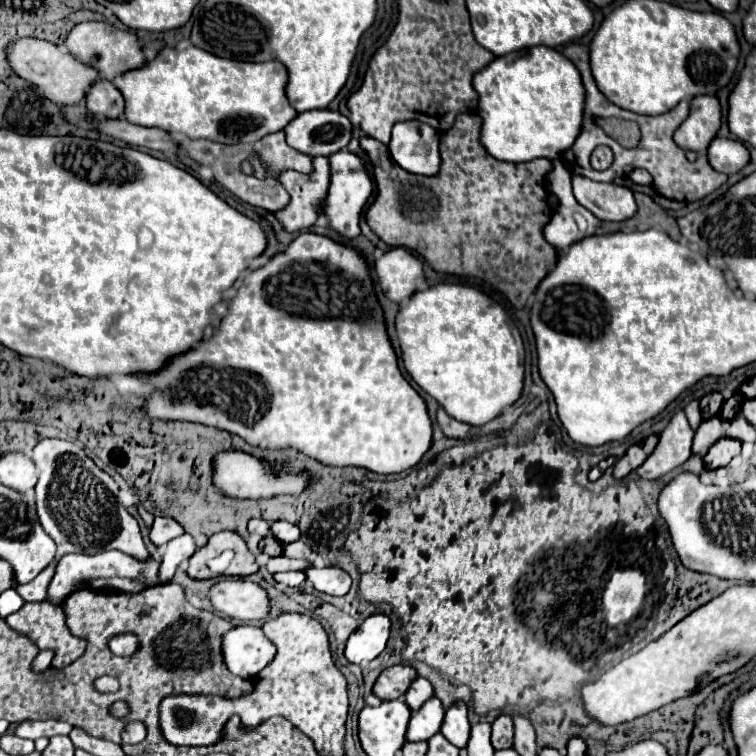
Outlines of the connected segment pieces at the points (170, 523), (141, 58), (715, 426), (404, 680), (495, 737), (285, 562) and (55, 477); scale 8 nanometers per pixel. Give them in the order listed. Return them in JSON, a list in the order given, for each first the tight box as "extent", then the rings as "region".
[{"extent":[149,518,183,546],"region":[[[155,518],[149,538],[155,546],[161,546],[161,544],[167,544],[169,540],[173,540],[181,534],[183,534],[183,528],[173,518]]]},{"extent":[65,22,147,82],"region":[[[81,22],[81,24],[77,24],[69,32],[65,46],[71,50],[71,54],[81,58],[85,64],[99,68],[101,78],[111,80],[111,82],[129,70],[141,68],[147,62],[145,52],[139,46],[137,34],[131,30],[117,30],[115,26],[111,26],[107,22]]]},{"extent":[693,418,725,456],"region":[[[711,418],[711,420],[705,420],[697,432],[695,432],[695,440],[693,440],[693,454],[697,456],[705,456],[709,452],[709,448],[717,442],[725,438],[725,432],[723,432],[723,420],[721,418]]]},{"extent":[373,664,417,700],"region":[[[399,664],[399,666],[391,666],[387,670],[381,672],[381,676],[375,682],[373,694],[381,700],[397,700],[399,696],[403,696],[407,692],[407,688],[411,686],[411,682],[417,678],[415,668]]]},{"extent":[491,716,513,750],"region":[[[499,716],[493,722],[493,734],[491,734],[491,742],[495,750],[503,750],[503,748],[511,748],[513,746],[513,720],[511,716]]]},{"extent":[267,556,311,574],"region":[[[285,556],[271,558],[269,564],[267,564],[267,570],[271,574],[287,572],[287,570],[307,570],[307,568],[311,568],[311,562],[307,562],[307,560],[291,560],[291,558],[285,558]]]},{"extent":[33,438,151,562],"region":[[[57,438],[41,440],[33,450],[33,462],[39,470],[39,482],[35,486],[37,514],[39,514],[43,530],[57,544],[55,562],[59,562],[65,554],[99,554],[105,550],[119,550],[119,552],[125,552],[129,556],[135,556],[137,560],[151,558],[145,544],[143,544],[137,520],[123,508],[123,504],[117,498],[119,486],[79,446],[75,446],[73,442],[67,442],[67,440],[57,440]]]}]

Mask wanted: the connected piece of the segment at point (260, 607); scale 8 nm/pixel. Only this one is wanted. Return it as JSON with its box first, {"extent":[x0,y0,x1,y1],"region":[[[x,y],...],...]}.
{"extent":[209,578,269,620],"region":[[[227,578],[215,584],[209,592],[217,612],[237,620],[265,620],[269,614],[269,596],[259,584],[243,578]]]}

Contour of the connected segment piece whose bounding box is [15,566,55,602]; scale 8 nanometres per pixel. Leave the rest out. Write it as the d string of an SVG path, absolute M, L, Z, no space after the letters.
M55 566L43 570L35 580L31 580L29 584L21 586L21 588L15 588L17 594L25 600L25 602L45 602L49 596L47 596L47 586L51 582L55 574Z

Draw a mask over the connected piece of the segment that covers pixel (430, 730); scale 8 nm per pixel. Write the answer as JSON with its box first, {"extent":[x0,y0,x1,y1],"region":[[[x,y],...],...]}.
{"extent":[407,698,445,742],"region":[[[431,698],[419,712],[413,712],[411,724],[407,728],[407,740],[409,742],[427,742],[431,736],[435,736],[441,730],[445,716],[445,708],[439,698]]]}

